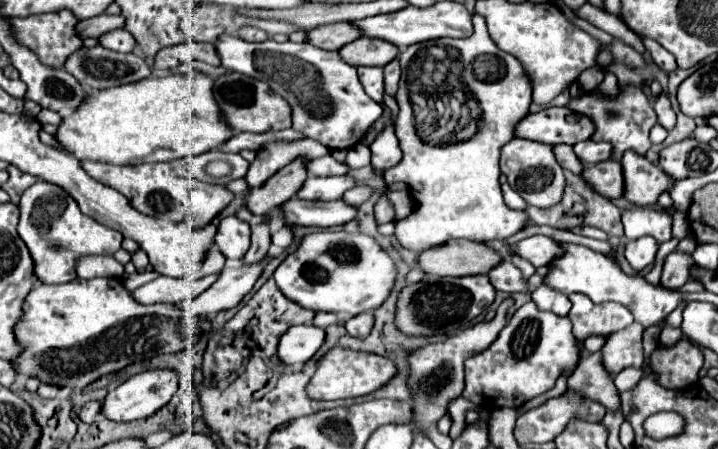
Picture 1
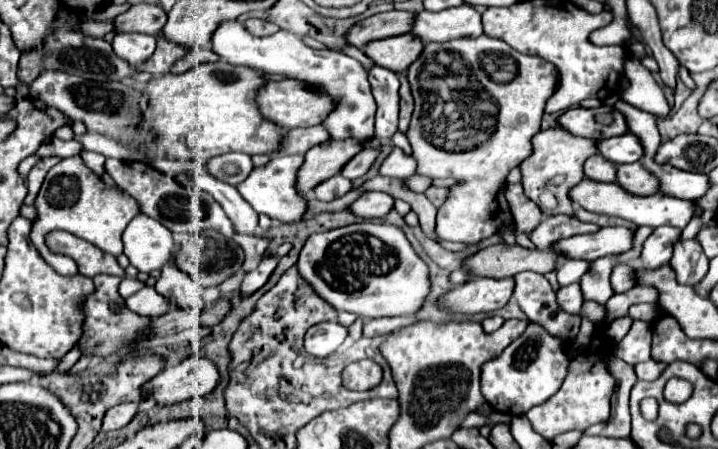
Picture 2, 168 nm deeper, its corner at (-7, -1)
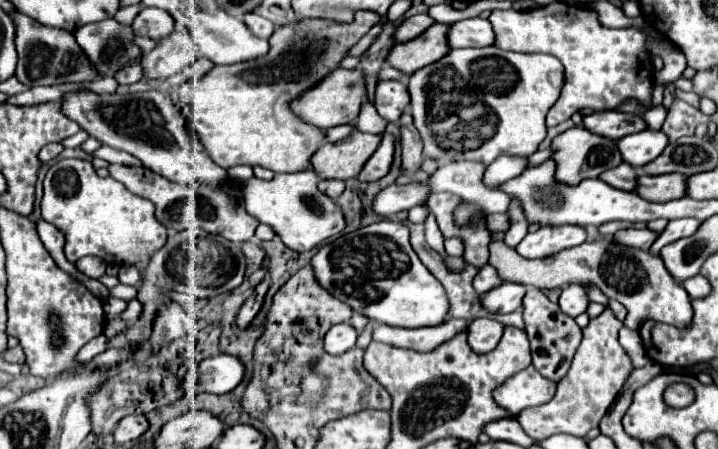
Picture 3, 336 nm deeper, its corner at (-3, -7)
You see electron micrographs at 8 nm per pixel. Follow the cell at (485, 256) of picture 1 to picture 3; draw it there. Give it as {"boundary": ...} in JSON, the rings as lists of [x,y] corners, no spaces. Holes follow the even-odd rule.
{"boundary":[[[612,235],[586,241],[578,247],[570,247],[546,259],[524,259],[504,241],[492,241],[490,265],[498,271],[498,275],[502,275],[504,281],[522,283],[526,287],[536,287],[542,291],[562,289],[568,285],[584,285],[584,287],[594,285],[606,297],[616,299],[626,307],[627,316],[623,324],[630,329],[638,329],[648,319],[682,329],[690,325],[690,319],[692,319],[690,297],[684,291],[684,287],[678,285],[674,277],[666,271],[662,259],[650,251],[622,247],[614,243]],[[652,309],[656,309],[658,313],[654,313]]]}

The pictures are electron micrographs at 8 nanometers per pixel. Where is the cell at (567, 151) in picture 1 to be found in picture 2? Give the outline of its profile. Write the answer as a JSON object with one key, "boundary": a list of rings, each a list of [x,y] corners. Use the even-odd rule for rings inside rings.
{"boundary":[[[600,155],[588,157],[584,161],[584,177],[592,179],[592,181],[602,181],[602,183],[612,183],[616,181],[616,165],[606,161]]]}

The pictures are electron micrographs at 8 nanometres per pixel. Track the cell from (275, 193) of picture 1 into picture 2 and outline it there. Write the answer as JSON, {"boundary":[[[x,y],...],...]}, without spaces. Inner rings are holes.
{"boundary":[[[352,139],[326,141],[312,147],[298,171],[298,191],[304,197],[310,195],[320,181],[334,177],[342,169],[342,165],[346,165],[346,161],[350,161],[358,151],[362,151],[362,143]]]}

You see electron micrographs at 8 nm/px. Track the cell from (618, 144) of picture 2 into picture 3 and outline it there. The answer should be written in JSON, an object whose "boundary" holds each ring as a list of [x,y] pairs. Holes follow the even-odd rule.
{"boundary":[[[652,129],[626,135],[618,141],[624,161],[630,163],[632,167],[644,167],[646,163],[654,161],[666,149],[666,145],[668,145],[666,133]]]}

